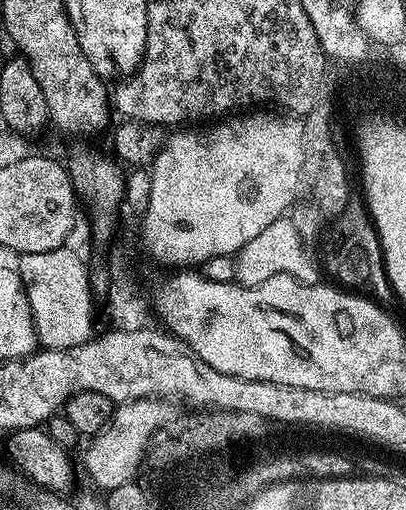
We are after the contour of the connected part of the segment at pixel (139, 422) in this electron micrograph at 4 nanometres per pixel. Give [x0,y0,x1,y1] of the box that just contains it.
[82,400,164,491]

